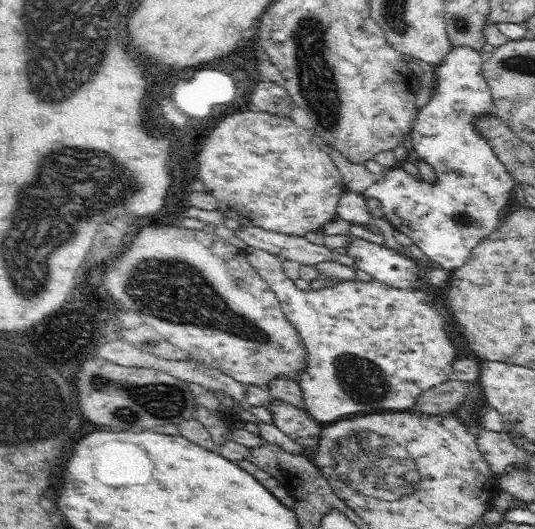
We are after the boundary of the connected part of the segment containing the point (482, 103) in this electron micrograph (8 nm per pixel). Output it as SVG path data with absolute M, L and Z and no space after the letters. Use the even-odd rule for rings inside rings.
M456 46L450 53L447 53L446 58L442 60L441 63L437 64L435 67L435 80L437 82L434 87L433 98L428 100L428 104L419 112L414 120L414 125L412 126L413 130L413 153L414 158L420 158L432 166L436 175L436 180L434 182L426 182L421 177L418 178L404 168L400 166L394 166L389 168L386 173L381 177L381 180L374 184L368 191L362 192L367 196L372 196L372 198L377 198L381 201L383 211L385 212L384 217L400 232L403 232L412 238L412 242L419 246L430 259L438 264L439 267L446 270L456 270L460 266L466 264L466 260L470 256L470 252L478 246L478 243L486 238L489 234L492 234L499 226L502 224L504 217L508 214L509 211L514 209L517 205L514 198L514 189L517 185L517 182L514 180L513 176L510 174L510 171L504 166L504 163L500 162L500 159L495 155L493 148L484 140L475 130L473 122L480 116L490 113L493 110L493 98L491 97L491 90L488 86L488 83L484 80L484 77L481 73L481 66L484 62L482 54L478 50L473 50L470 46Z

